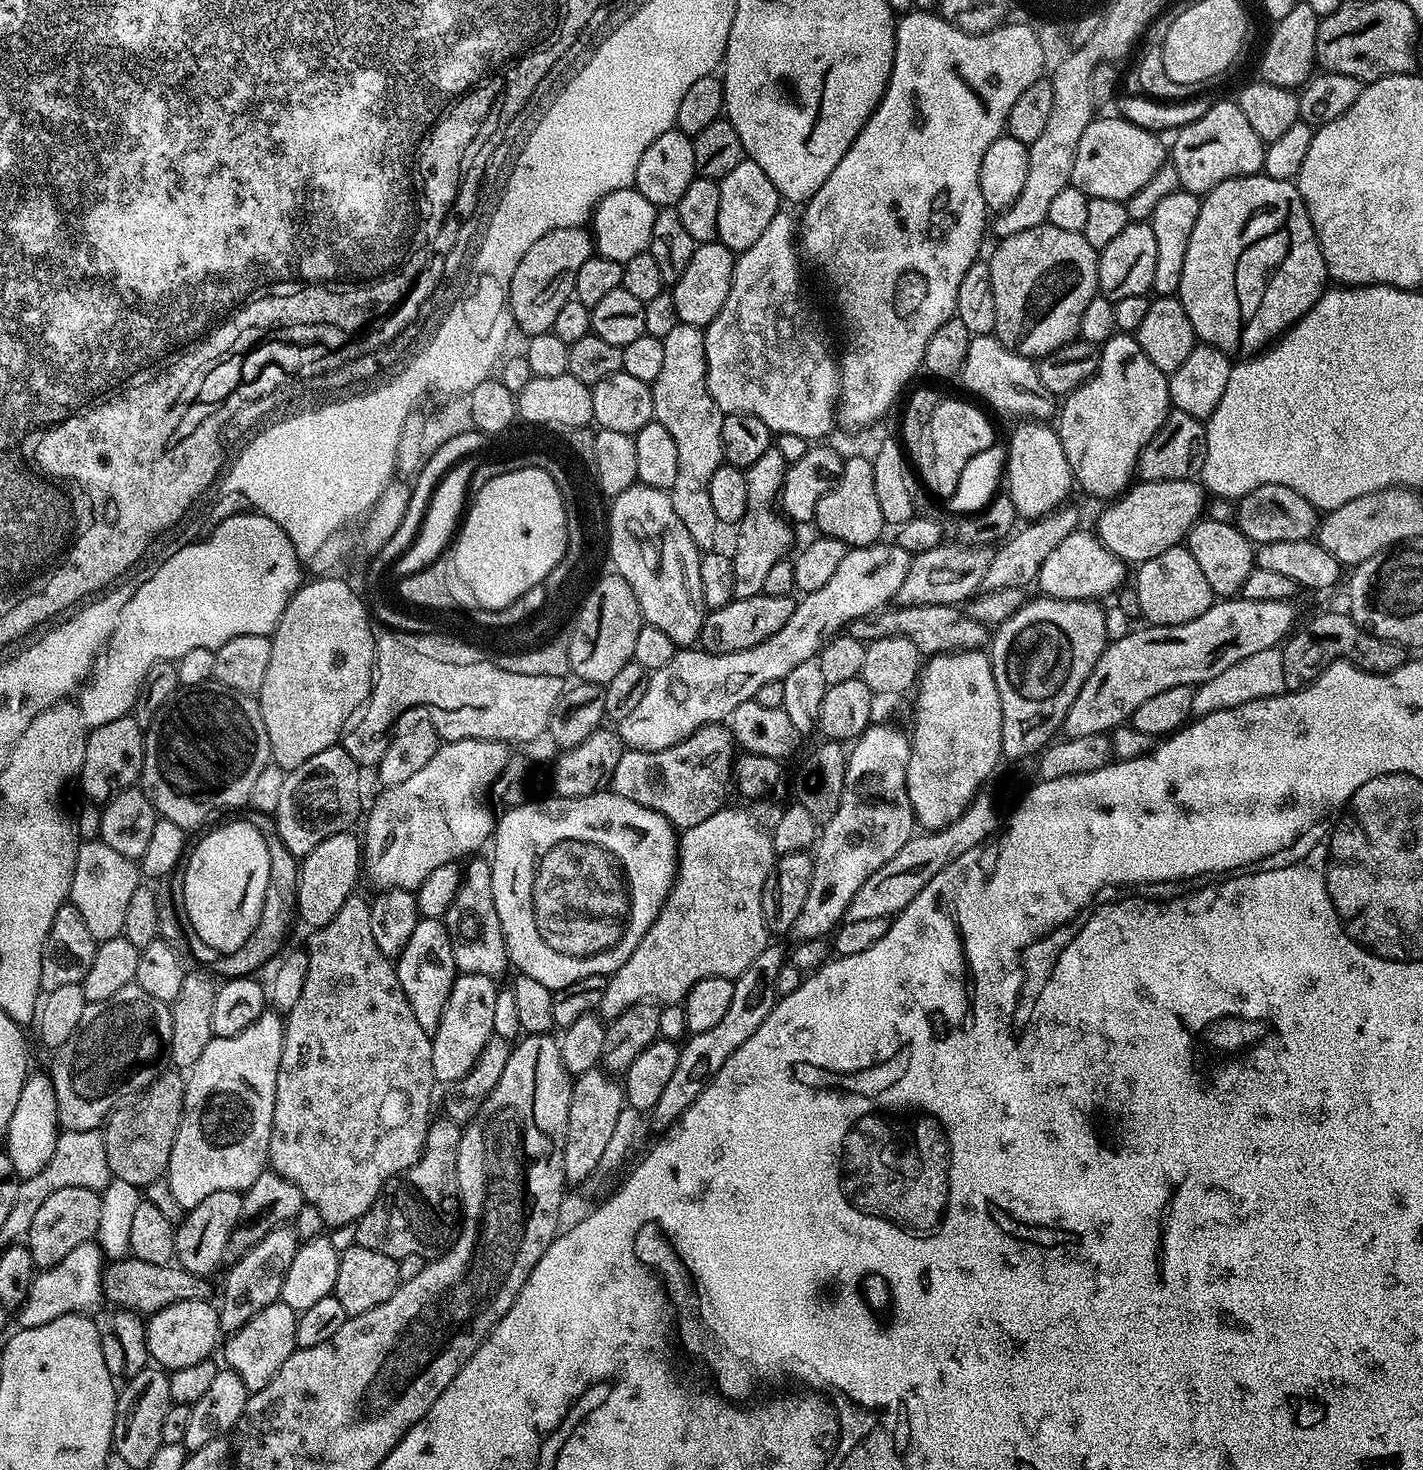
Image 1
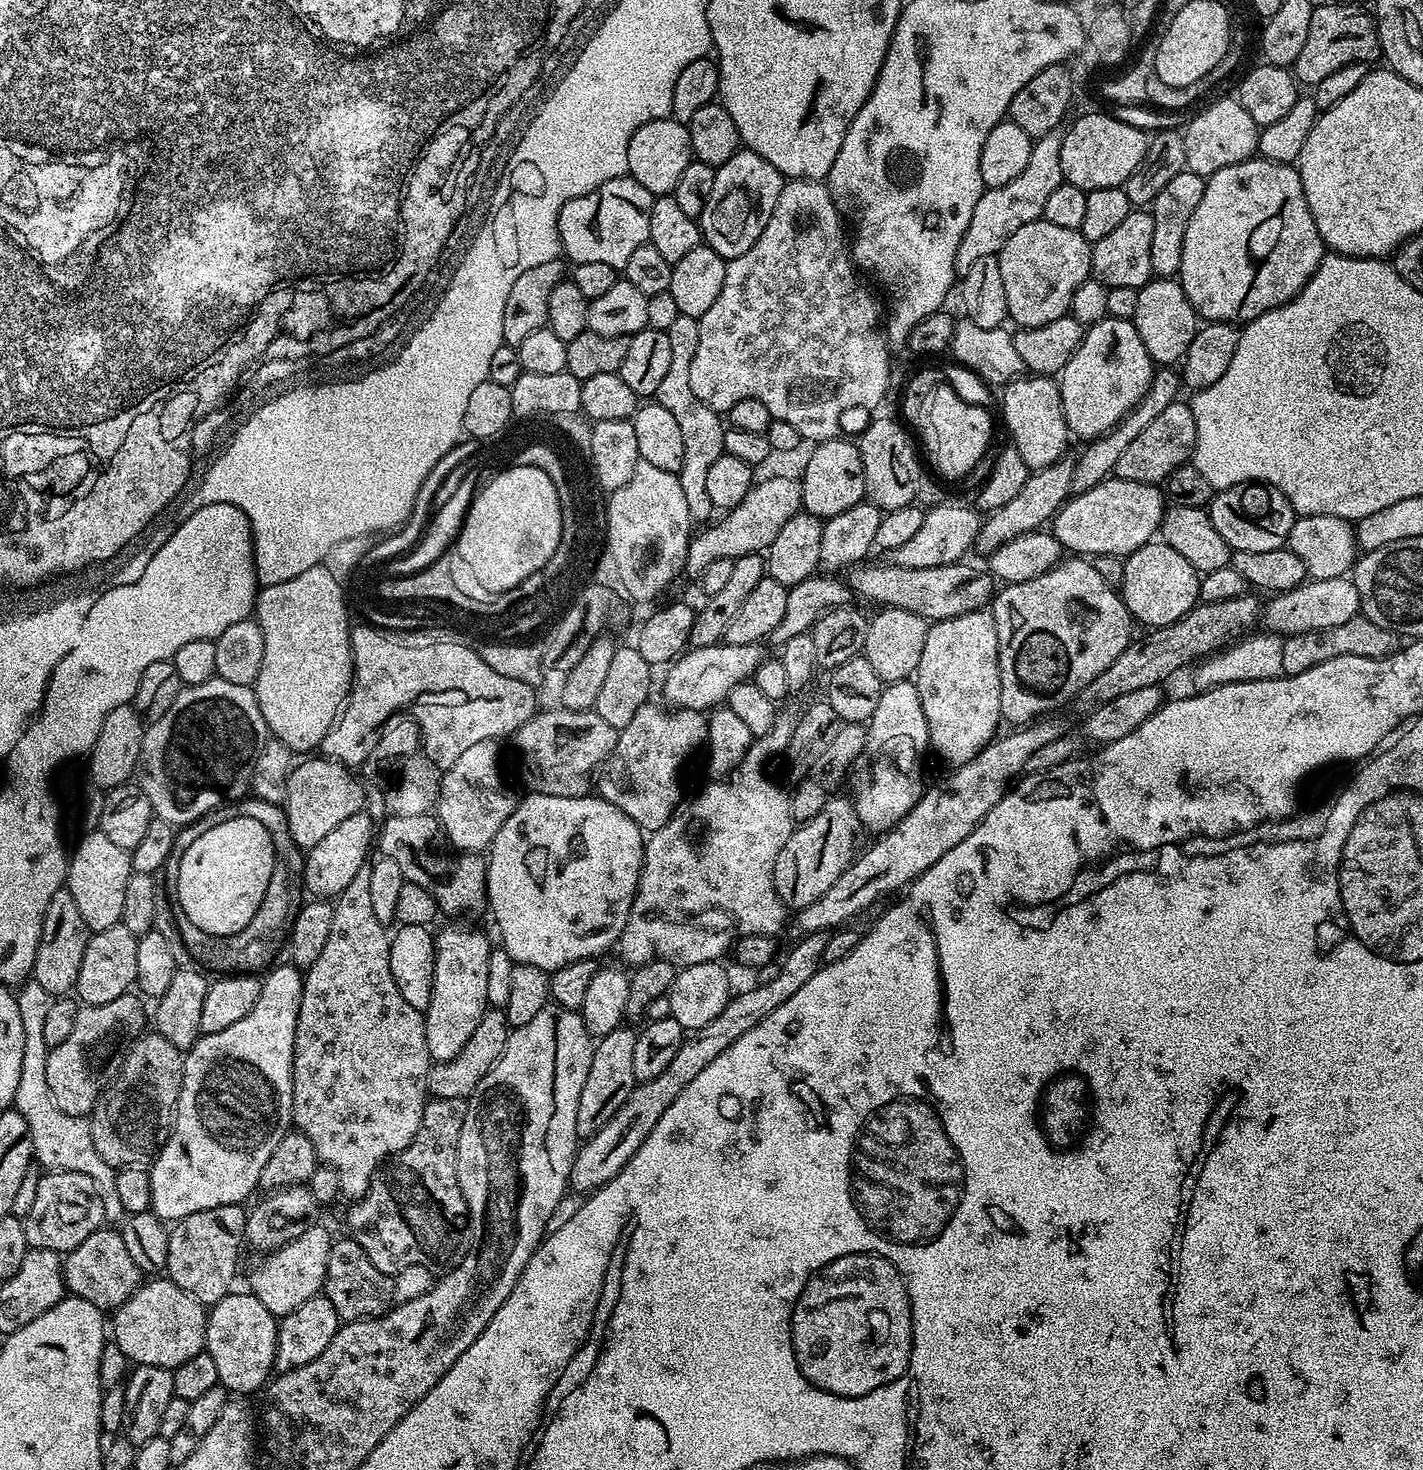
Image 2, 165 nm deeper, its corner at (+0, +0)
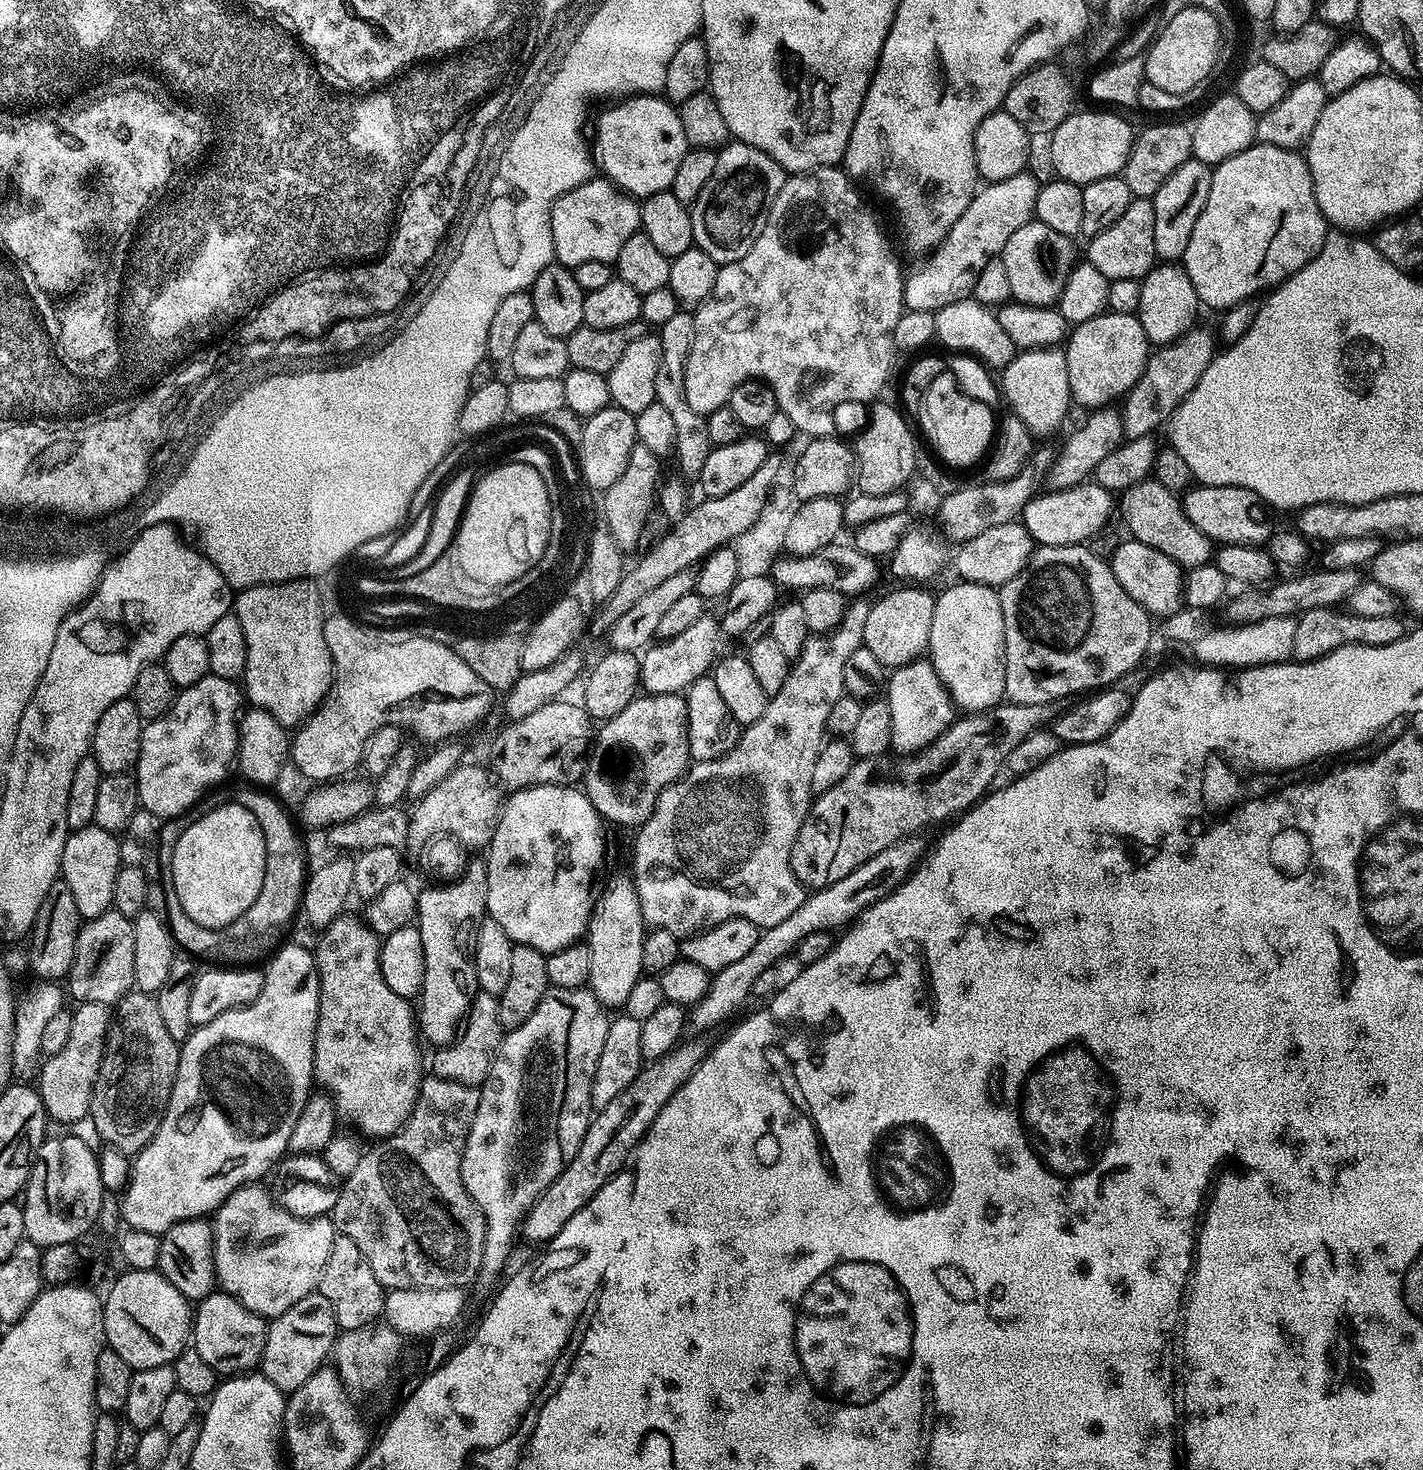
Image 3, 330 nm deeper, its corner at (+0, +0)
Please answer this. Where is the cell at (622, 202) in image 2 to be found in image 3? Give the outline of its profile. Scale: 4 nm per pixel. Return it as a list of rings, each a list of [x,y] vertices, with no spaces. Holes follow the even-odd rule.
[[[593,178],[558,197],[552,207],[550,222],[555,263],[571,270],[584,262],[611,265],[618,258],[618,250],[622,250],[626,238],[640,231],[640,204],[608,180]]]

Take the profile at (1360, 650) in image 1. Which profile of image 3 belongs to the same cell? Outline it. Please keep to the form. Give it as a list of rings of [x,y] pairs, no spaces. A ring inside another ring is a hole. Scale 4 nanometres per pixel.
[[[1328,607],[1306,609],[1295,617],[1294,650],[1292,660],[1317,660],[1342,646],[1357,644],[1358,646],[1390,646],[1390,642],[1398,642],[1406,634],[1406,627],[1399,615],[1386,618],[1368,618],[1366,614],[1358,614],[1344,608]]]

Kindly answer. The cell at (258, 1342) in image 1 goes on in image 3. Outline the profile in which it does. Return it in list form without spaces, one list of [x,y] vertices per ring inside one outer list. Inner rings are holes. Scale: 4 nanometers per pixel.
[[[213,1290],[195,1305],[190,1340],[217,1374],[244,1374],[261,1363],[267,1330],[265,1317],[246,1310],[227,1292]]]

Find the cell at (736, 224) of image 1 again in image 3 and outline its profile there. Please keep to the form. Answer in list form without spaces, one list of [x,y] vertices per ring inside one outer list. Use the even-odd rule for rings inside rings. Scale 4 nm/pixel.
[[[729,142],[717,151],[714,174],[710,182],[702,186],[702,194],[690,206],[694,226],[695,247],[706,250],[719,266],[738,262],[750,254],[750,246],[758,242],[766,218],[770,218],[770,206],[782,190],[786,173],[762,150],[739,142]]]

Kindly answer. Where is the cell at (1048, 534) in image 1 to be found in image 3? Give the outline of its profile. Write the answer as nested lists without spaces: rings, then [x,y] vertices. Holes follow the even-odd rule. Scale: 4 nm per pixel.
[[[1200,327],[1189,328],[1186,334],[1174,342],[1159,345],[1149,355],[1138,382],[1122,400],[1125,437],[1152,436],[1155,428],[1163,429],[1171,420],[1176,407],[1187,398],[1190,390],[1194,390],[1198,378],[1202,378],[1206,366],[1210,366],[1212,357],[1218,351],[1214,332],[1212,337],[1210,329]]]

